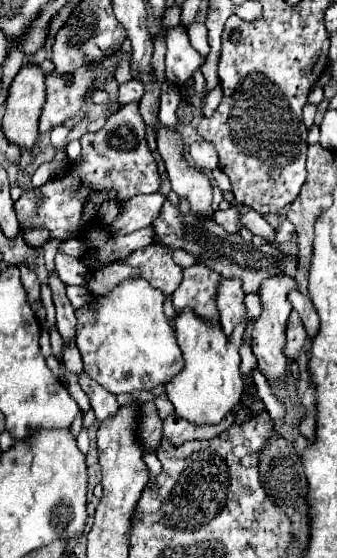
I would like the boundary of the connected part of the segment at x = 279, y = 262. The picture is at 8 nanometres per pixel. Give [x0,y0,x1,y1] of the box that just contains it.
[153,203,299,293]

